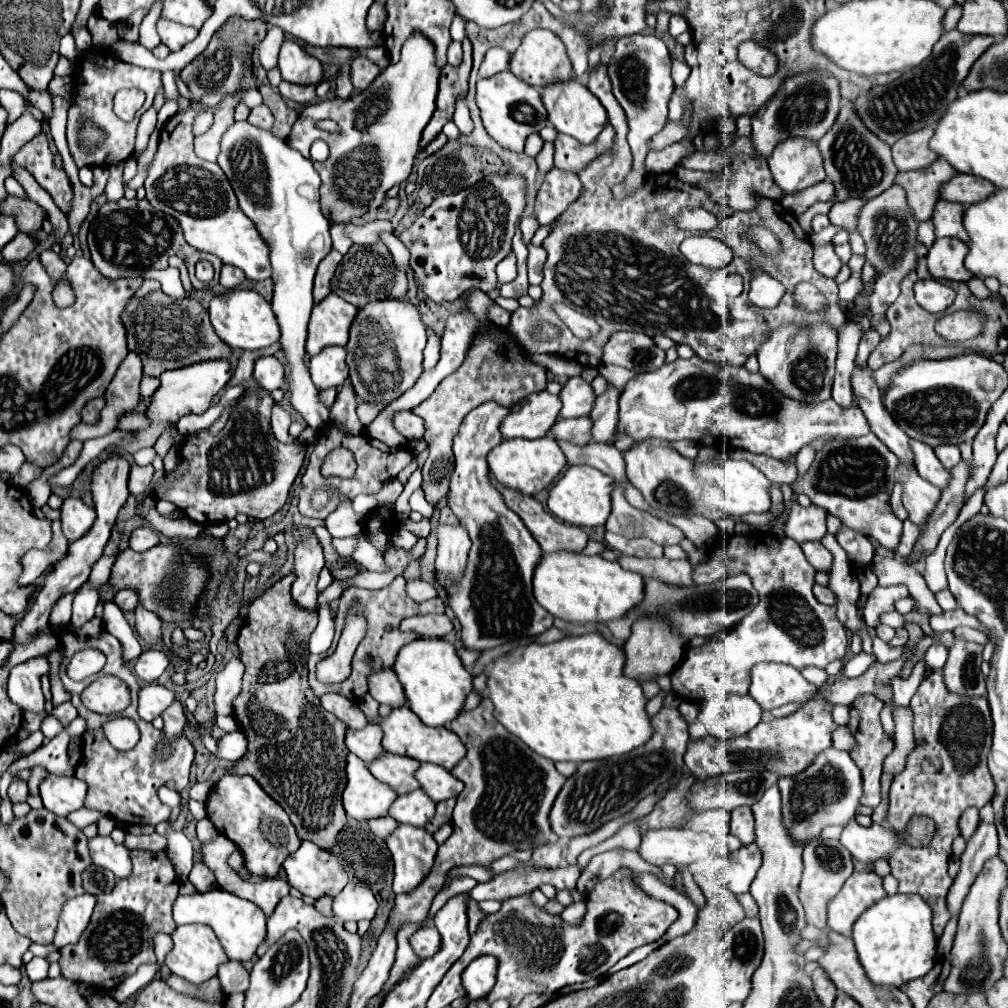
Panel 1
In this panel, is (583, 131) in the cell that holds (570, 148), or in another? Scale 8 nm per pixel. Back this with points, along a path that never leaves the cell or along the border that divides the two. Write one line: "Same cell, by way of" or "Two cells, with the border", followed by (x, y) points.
Two cells, with the border (557, 133), (564, 133), (564, 135), (577, 139), (581, 144), (589, 145), (596, 140), (596, 137), (604, 130), (608, 122)

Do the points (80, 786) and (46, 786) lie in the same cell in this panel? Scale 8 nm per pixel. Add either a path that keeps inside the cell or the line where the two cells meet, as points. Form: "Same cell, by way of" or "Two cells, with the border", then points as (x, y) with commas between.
Same cell, by way of (79, 787), (60, 792)

